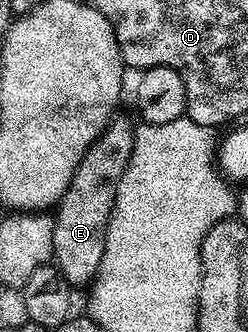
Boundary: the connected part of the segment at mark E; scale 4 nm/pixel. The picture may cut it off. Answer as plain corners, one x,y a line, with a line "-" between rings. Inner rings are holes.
122,115
116,116
107,129
91,144
54,214
53,254
54,264
69,284
87,287
99,273
105,255
107,228
111,212
115,209
117,187
133,149
135,129

